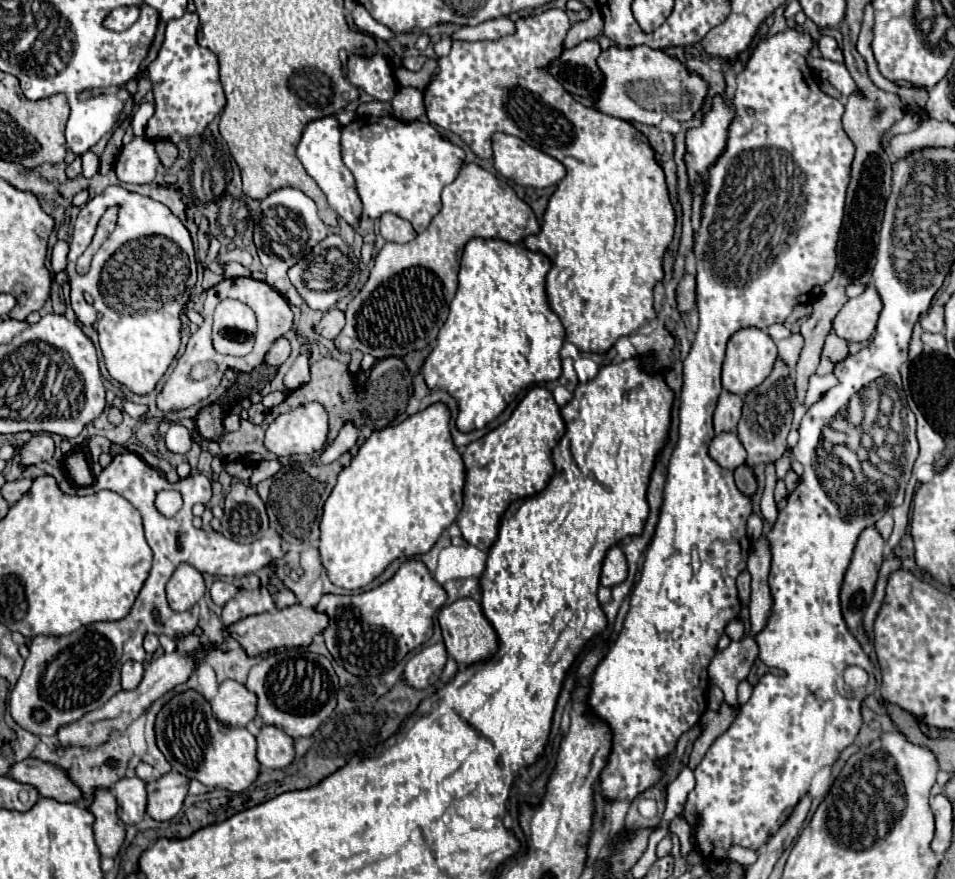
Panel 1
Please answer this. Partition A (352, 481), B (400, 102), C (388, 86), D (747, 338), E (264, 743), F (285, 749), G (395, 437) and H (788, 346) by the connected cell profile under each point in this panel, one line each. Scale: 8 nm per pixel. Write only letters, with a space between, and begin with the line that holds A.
A G
B
C
D
E F
H

